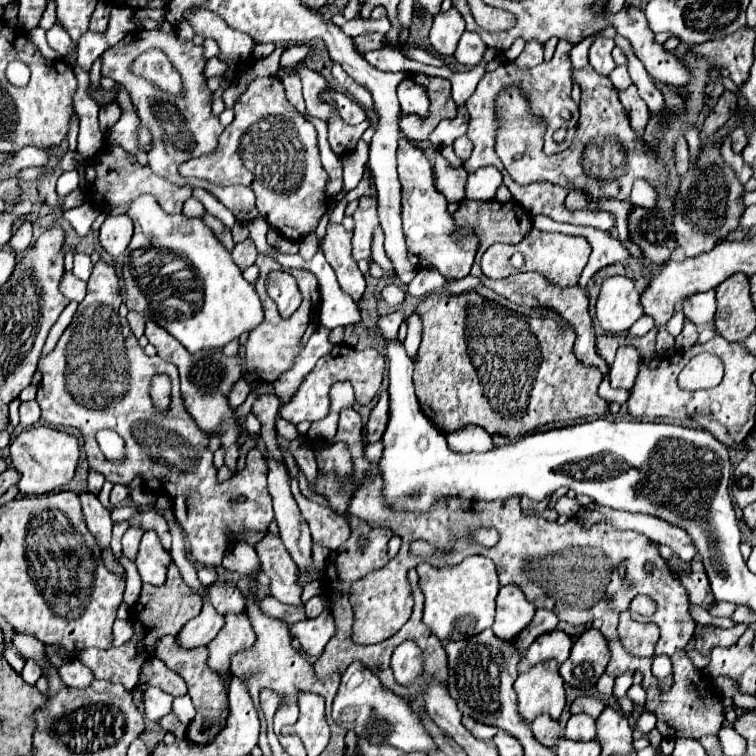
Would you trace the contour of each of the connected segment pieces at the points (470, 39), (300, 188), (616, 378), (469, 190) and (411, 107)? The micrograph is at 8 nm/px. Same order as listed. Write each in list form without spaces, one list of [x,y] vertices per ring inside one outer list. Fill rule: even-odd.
[[[464,31],[464,35],[460,37],[460,43],[458,43],[458,49],[456,49],[454,57],[462,65],[476,67],[482,61],[484,51],[486,51],[486,43],[480,39],[480,35],[476,35],[472,31]]]
[[[256,77],[248,83],[248,89],[240,95],[234,105],[234,121],[220,135],[218,149],[208,157],[188,159],[180,165],[180,175],[194,175],[200,179],[208,179],[216,185],[246,185],[256,193],[256,209],[258,213],[276,227],[286,239],[302,239],[314,229],[314,223],[326,211],[324,187],[328,181],[326,171],[320,163],[320,149],[316,129],[310,121],[306,121],[296,107],[286,99],[284,85],[278,77]]]
[[[620,347],[616,353],[616,361],[610,369],[610,381],[614,389],[632,391],[638,375],[638,363],[642,361],[640,353],[632,347]]]
[[[494,167],[478,169],[476,173],[468,175],[465,198],[487,201],[495,199],[497,189],[503,182],[503,176]]]
[[[406,73],[406,77],[400,81],[398,99],[404,115],[418,113],[420,119],[428,119],[428,107],[430,107],[428,91],[424,91],[424,87],[420,87],[420,83],[414,81],[412,73]]]

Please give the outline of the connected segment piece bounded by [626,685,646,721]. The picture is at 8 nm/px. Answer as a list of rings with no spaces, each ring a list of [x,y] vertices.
[[[632,685],[630,689],[628,689],[628,693],[626,693],[632,701],[634,701],[634,711],[632,711],[632,717],[634,717],[634,721],[638,721],[638,717],[642,715],[642,711],[644,711],[644,703],[646,703],[646,691],[644,691],[644,687],[642,685]]]

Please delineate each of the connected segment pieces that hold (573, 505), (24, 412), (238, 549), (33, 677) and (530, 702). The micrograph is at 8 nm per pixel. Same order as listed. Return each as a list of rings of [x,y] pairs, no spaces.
[[[560,497],[558,501],[556,501],[556,505],[554,505],[554,509],[560,513],[560,515],[566,515],[566,517],[572,517],[578,509],[580,509],[580,505],[576,503],[576,501],[572,501],[570,497]]]
[[[24,401],[20,405],[20,425],[22,427],[32,427],[34,423],[40,421],[40,407],[36,401]]]
[[[234,543],[226,551],[222,567],[228,571],[236,571],[240,575],[250,575],[252,571],[260,569],[260,557],[254,553],[254,547]]]
[[[26,661],[26,665],[24,665],[24,669],[22,669],[22,679],[26,681],[26,683],[32,683],[32,685],[36,685],[36,681],[42,677],[42,669],[34,663],[34,661]]]
[[[544,661],[522,671],[514,689],[518,695],[518,713],[526,723],[544,713],[558,719],[564,711],[566,693],[556,661]]]

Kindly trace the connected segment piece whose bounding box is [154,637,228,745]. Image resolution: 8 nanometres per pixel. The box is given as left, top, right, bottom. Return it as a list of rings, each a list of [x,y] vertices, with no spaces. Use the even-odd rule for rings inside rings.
[[[162,637],[156,641],[156,651],[154,655],[162,659],[172,671],[176,671],[186,683],[188,683],[188,695],[192,697],[192,703],[196,707],[196,717],[188,725],[186,737],[192,743],[212,743],[214,737],[224,729],[226,717],[228,717],[228,699],[224,693],[224,687],[220,685],[220,677],[206,669],[206,647],[198,649],[176,649],[174,637]]]

